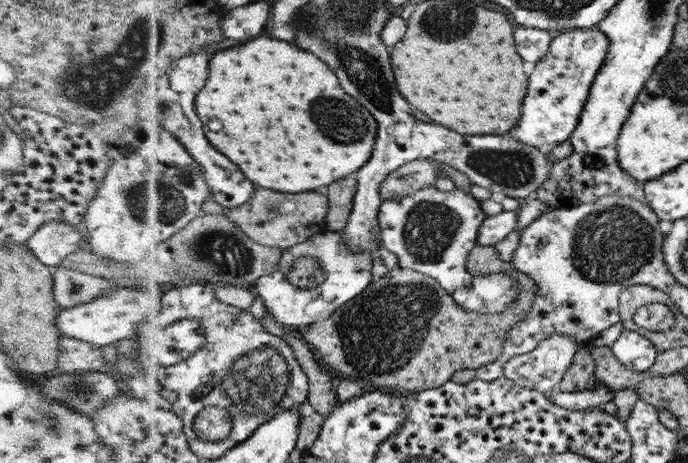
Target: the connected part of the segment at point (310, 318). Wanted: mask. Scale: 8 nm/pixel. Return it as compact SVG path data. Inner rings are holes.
M327 230L284 251L279 270L259 278L253 289L263 298L267 310L278 324L288 326L289 329L300 333L315 322L328 320L341 306L358 298L367 288L370 288L376 279L373 274L374 258L369 253L354 253L348 250L348 244L342 232ZM303 257L313 257L322 262L328 274L328 279L322 285L303 289L294 285L286 277L292 272L295 261Z

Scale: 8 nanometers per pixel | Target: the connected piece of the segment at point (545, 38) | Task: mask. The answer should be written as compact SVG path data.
M520 26L516 28L516 42L520 42L520 54L526 62L538 63L551 52L553 34L536 27Z

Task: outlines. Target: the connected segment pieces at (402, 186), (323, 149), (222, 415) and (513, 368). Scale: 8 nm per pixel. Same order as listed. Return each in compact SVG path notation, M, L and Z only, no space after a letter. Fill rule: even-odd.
M430 159L416 160L400 166L383 183L381 194L384 201L392 201L414 194L416 190L423 190L435 185L440 176L438 164Z
M257 37L244 46L214 55L212 74L198 96L198 114L208 126L206 134L216 147L230 156L258 187L284 193L302 193L330 186L367 166L375 154L379 138L376 115L342 88L339 74L316 54L302 50L292 42ZM222 120L224 130L212 132L210 122Z
M211 407L200 412L195 427L204 441L224 440L232 437L234 418L226 410Z
M552 334L542 344L536 346L531 353L526 353L508 361L503 370L503 376L512 379L516 384L524 388L534 388L543 393L550 393L557 389L562 376L573 363L574 354L580 348L576 340L564 334Z

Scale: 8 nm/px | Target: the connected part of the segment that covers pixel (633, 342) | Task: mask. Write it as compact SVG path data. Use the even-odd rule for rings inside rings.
M623 330L616 342L610 346L618 362L632 371L647 371L658 356L657 348L650 339L631 330Z

